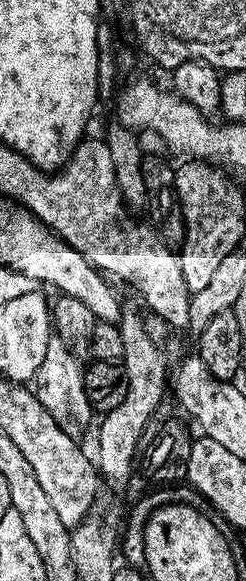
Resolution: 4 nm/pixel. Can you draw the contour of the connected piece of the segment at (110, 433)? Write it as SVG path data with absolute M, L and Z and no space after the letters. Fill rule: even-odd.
M123 316L120 322L122 338L124 339L124 355L121 359L121 366L126 370L128 379L128 395L124 395L124 400L112 411L108 411L101 418L102 426L98 429L98 457L96 453L96 468L101 480L106 481L116 488L122 489L130 481L130 472L134 469L134 456L138 453L138 444L143 444L145 429L150 422L155 420L154 412L162 405L162 396L168 393L168 369L166 373L166 357L158 350L156 342L150 338L150 333L146 330L146 325L138 317Z

